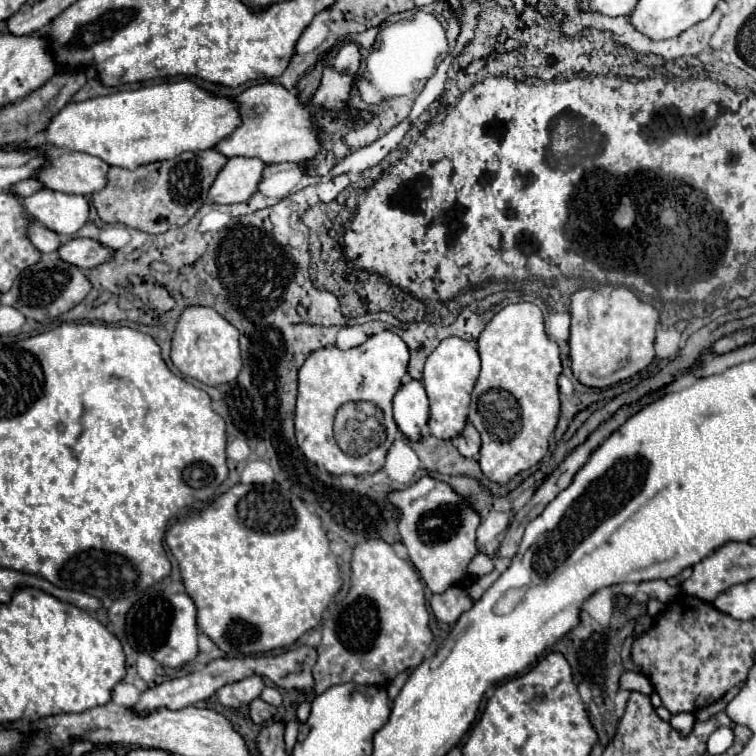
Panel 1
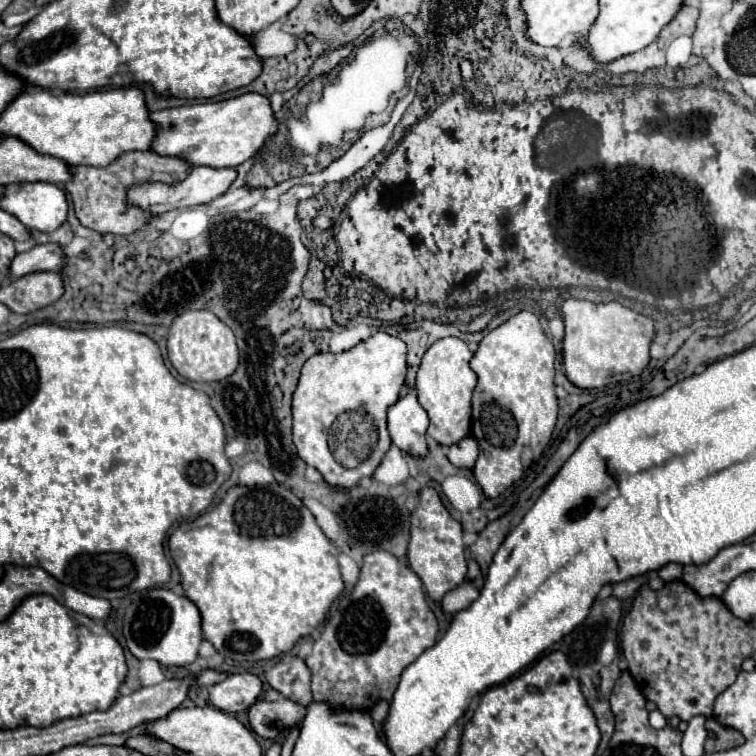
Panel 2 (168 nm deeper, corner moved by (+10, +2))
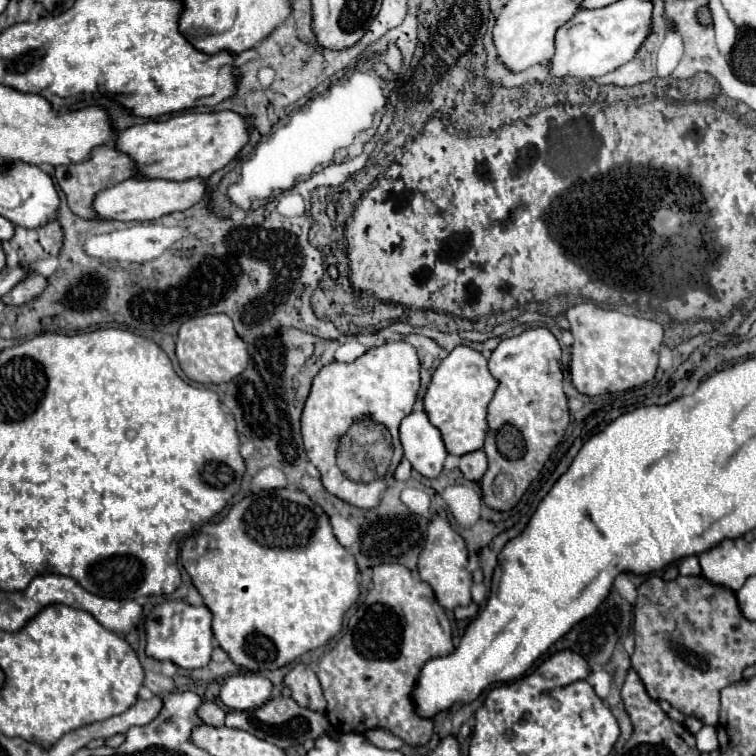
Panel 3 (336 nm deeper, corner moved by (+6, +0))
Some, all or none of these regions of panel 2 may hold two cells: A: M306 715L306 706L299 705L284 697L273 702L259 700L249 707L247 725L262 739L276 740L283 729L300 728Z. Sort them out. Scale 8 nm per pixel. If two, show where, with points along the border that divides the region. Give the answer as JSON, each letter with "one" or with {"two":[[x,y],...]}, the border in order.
{"A":"one"}

